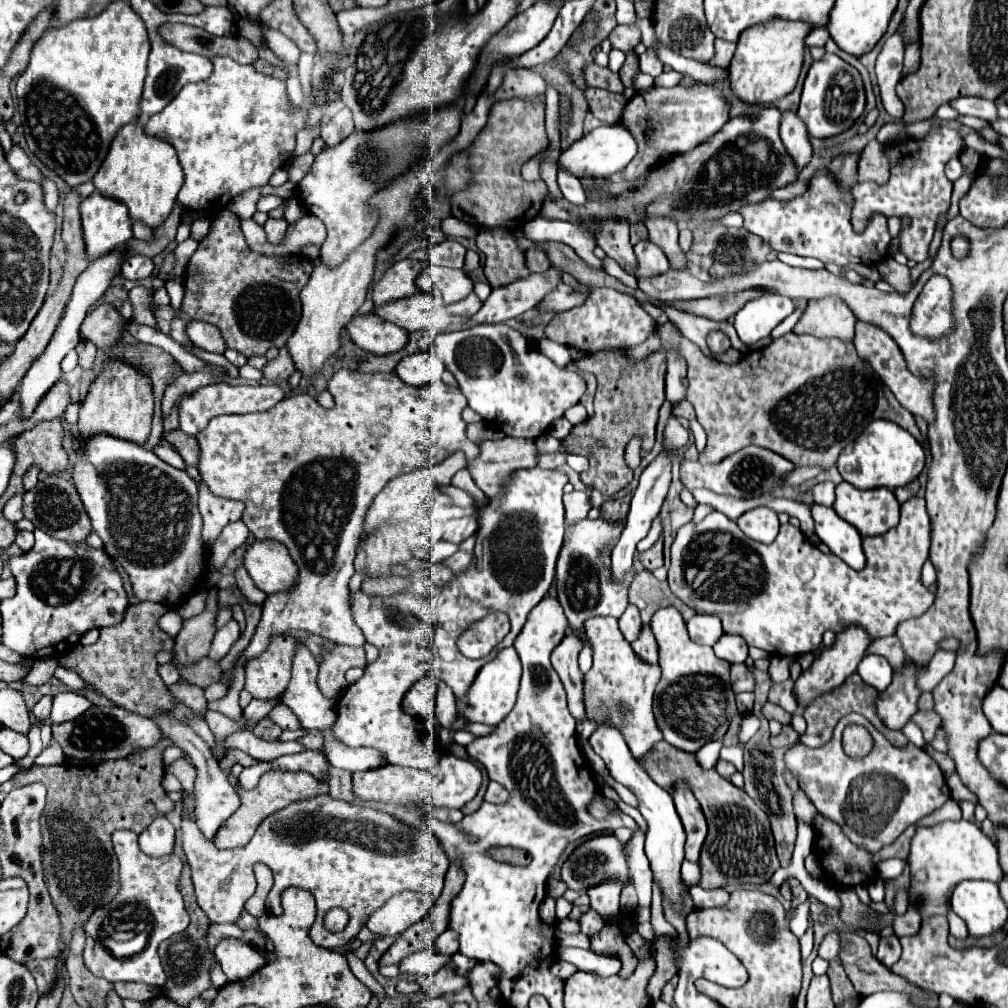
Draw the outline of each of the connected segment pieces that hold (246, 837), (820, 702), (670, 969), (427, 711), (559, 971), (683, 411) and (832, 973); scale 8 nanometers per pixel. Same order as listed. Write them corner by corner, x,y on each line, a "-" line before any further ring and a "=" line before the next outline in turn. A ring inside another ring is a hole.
269,770
267,774
263,774
259,784
253,790
245,790
239,782
235,782
235,788
237,788
237,794
241,798
241,806
219,828
219,834
215,836
213,844
221,850
239,848
239,846
247,844
251,840
251,836
255,834
257,826
261,824
261,820
267,818
269,814
273,814
275,810
287,806
289,802
311,798
311,796
317,796
317,794
329,794
329,784
327,782
321,782
321,780
317,780
315,776
311,776
307,772
281,772
281,770
=
851,674
841,686
837,686
837,688
825,692
823,696
817,696
817,698
811,702
811,706
805,708
805,714
803,714
803,716
805,716
805,720
807,720
807,730
805,730
805,734
801,736
801,742
803,742
805,746
811,746
811,748
817,748
817,746
827,744
827,742
831,740
834,728
839,720
841,720
843,716
851,714
851,712
859,712
859,714
863,714
891,744
895,744
895,746
905,746
905,744
907,744
905,734
903,734
901,730
889,730
889,728
879,720
877,710
875,710
875,696
877,696
875,692
877,692
877,690
871,688
871,686
867,686
867,684
859,678
859,674
=
665,936
653,944
653,955
655,945
656,969
647,985
647,993
652,1002
660,999
663,987
677,974
677,964
675,964
675,952
670,941
=
431,676
421,678
411,686
411,690
403,698
403,712
407,712
413,718
431,718
435,712
435,696
437,696
437,684
=
557,960
555,962
555,966
551,968
559,978
563,978
563,980
567,980
569,976
573,976
575,972
577,972
577,966
573,966
573,964
569,964
569,962
563,962
563,960
=
687,400
679,402
679,404
673,408
673,414
675,414
675,416
679,416
679,418
685,418
685,420
693,420
693,418
695,418
693,406
691,406
=
831,962
827,976
831,980
831,990
833,990
833,1002
835,1002
835,1006
841,1006
847,998
859,998
857,992
855,992
855,988
853,988
853,984
851,984
851,980
847,978
843,966
837,966
837,964
833,966
833,962

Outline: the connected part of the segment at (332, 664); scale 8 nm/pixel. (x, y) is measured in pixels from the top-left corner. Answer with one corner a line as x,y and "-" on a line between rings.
333,646
319,664
317,686
327,698
339,698
345,690
345,672
353,666
365,668
365,650
353,646

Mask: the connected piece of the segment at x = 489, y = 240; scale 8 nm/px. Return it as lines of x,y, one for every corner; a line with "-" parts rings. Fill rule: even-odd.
479,228
479,236
477,236
477,248
479,252
485,254
485,276
491,284
491,288
499,288
499,286
507,286
507,282
515,282
521,278
529,276
529,270
525,266
525,252
517,246
515,238
503,230
503,228

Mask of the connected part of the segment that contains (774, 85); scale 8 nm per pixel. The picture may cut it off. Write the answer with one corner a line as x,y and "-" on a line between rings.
773,18
769,22
755,24
743,30
729,66
729,82
733,92
749,104
775,102
793,92
803,66
805,38
811,30
813,26
807,22
793,22
781,18

